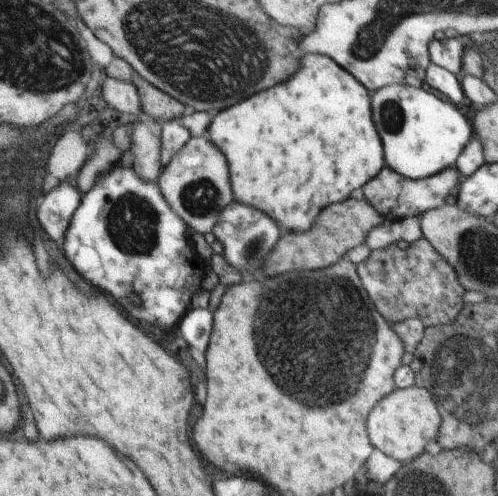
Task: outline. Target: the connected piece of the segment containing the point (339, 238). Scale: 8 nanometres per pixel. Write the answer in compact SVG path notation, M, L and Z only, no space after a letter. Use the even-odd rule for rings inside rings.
M354 196L340 202L340 204L328 205L318 215L315 225L306 232L293 233L286 231L278 239L271 256L264 262L268 276L289 273L290 271L319 271L336 264L346 252L355 246L365 243L369 232L380 226L384 218L363 197Z

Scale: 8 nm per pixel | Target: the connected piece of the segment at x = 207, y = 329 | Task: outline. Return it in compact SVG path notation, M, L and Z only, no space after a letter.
M208 308L192 309L184 316L183 322L178 327L178 332L190 348L204 352L206 346L208 346L208 338L210 338L212 329L213 318Z

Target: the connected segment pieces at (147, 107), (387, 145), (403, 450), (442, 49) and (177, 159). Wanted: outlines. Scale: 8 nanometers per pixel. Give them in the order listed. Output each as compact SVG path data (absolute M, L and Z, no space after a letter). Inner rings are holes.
M138 73L132 75L131 82L135 84L143 117L149 116L156 121L165 122L172 118L179 120L185 112L188 112L189 108L186 105L156 88Z
M388 85L380 88L372 94L372 118L382 138L385 165L414 180L425 179L444 169L454 168L457 156L460 156L468 141L474 138L468 111L466 105L456 106L425 86L416 88L408 85Z
M416 384L405 389L395 388L374 405L368 416L368 436L374 448L403 464L420 456L426 444L437 438L440 427L438 403L428 389Z
M464 35L441 41L433 39L429 44L429 60L461 77L463 54L472 46L475 46L474 38Z
M208 131L190 140L163 167L156 180L168 206L192 232L211 232L220 212L234 201L225 156L209 138Z

